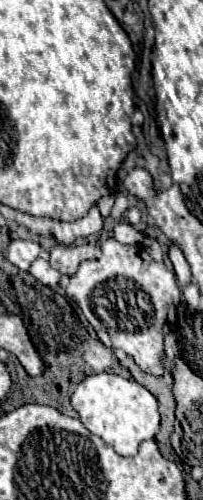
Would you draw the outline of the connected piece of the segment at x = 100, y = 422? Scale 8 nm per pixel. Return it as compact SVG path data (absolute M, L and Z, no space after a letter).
M113 373L85 377L71 395L71 405L79 413L81 423L123 457L133 457L139 443L153 439L159 431L157 399L137 381L123 379Z

